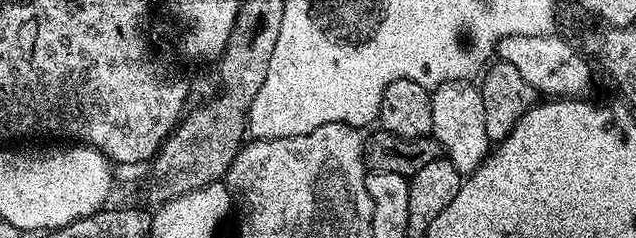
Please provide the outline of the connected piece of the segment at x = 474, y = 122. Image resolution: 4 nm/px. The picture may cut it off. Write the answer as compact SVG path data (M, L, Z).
M468 81L443 83L432 91L431 102L431 135L440 144L444 159L449 160L451 166L463 174L474 172L491 151L480 89Z

